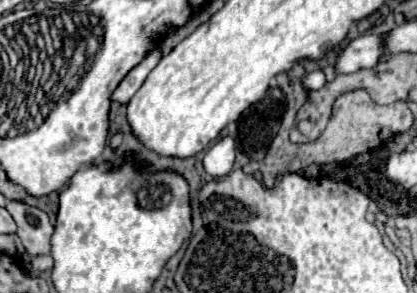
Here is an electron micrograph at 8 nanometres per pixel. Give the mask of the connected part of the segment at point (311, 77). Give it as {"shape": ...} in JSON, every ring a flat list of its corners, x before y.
{"shape":[[315,70,315,72,309,72,305,78,303,78,303,84,307,84,309,90,321,90,325,86,325,74,321,70]]}

